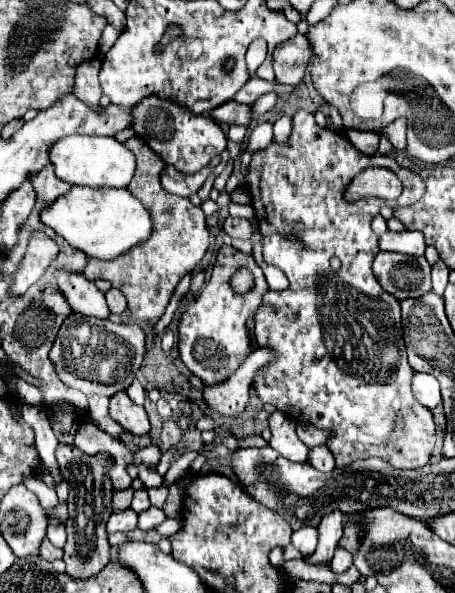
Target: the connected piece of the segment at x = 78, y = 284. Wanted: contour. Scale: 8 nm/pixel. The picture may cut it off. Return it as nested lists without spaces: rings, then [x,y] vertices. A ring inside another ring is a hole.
[[[59,269],[55,271],[55,281],[73,311],[79,311],[81,315],[87,315],[87,317],[99,317],[99,319],[109,317],[105,293],[101,293],[81,273],[69,273]]]

